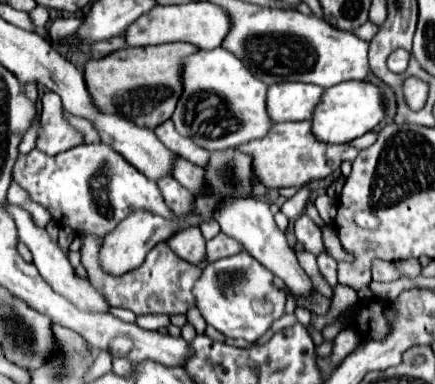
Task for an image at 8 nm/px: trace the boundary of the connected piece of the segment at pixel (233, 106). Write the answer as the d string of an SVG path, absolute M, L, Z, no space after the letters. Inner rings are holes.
M225 48L199 50L185 60L183 84L185 90L173 114L175 128L209 152L263 138L275 124L265 106L267 84L255 78L245 64Z

